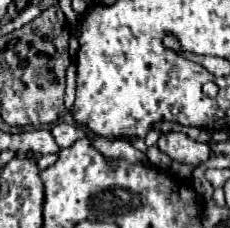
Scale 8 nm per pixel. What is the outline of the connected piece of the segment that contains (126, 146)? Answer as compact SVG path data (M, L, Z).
M94 136L94 138L92 138L92 144L94 144L94 148L98 148L98 150L100 150L104 156L108 156L108 158L124 158L124 160L136 162L136 164L146 162L144 152L136 150L128 140L122 140L122 138L118 138L118 140L108 140L108 138L104 138L104 136Z

